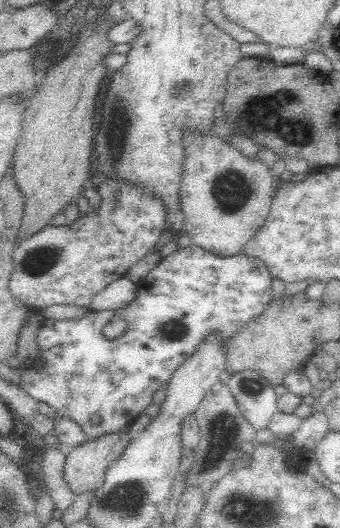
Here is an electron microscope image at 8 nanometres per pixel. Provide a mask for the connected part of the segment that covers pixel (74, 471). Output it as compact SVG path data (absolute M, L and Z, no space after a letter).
M117 431L67 449L62 465L64 484L77 496L92 493L102 484L106 467L119 457L130 441L130 433Z

